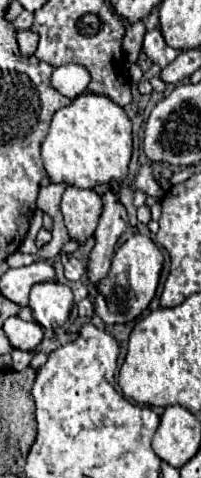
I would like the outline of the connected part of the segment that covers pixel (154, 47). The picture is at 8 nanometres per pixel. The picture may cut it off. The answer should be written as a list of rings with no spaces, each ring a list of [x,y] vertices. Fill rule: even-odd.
[[[154,28],[152,32],[146,34],[144,38],[144,52],[148,54],[148,58],[158,64],[160,68],[166,68],[182,50],[174,50],[170,46],[166,46],[160,28]]]

